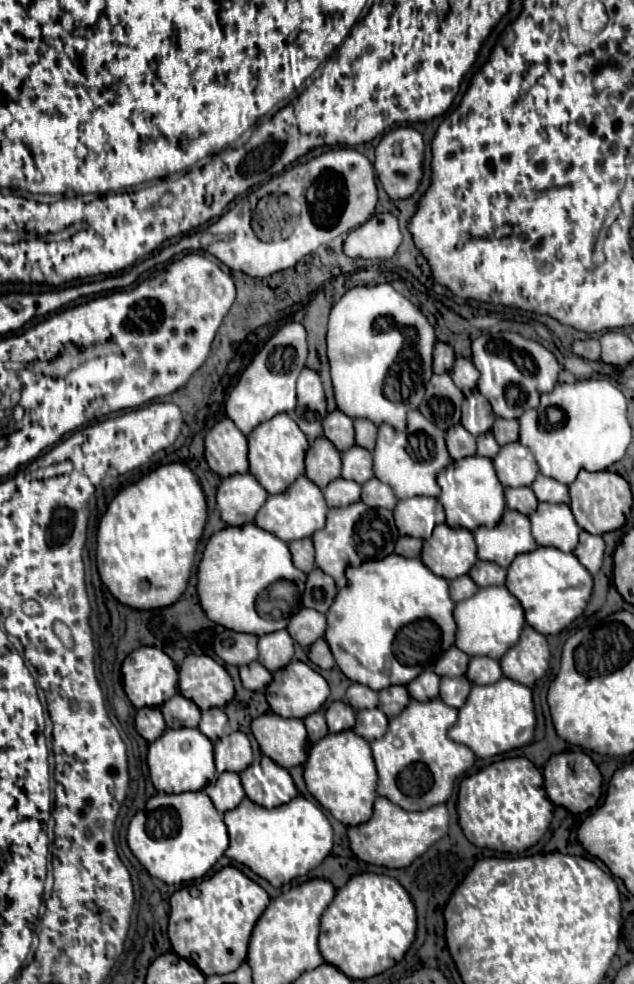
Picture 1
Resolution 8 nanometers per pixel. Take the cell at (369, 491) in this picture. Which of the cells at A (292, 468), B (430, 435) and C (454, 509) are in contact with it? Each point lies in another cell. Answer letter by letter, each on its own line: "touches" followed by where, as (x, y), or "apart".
A: apart
B: touches (388, 485)
C: apart

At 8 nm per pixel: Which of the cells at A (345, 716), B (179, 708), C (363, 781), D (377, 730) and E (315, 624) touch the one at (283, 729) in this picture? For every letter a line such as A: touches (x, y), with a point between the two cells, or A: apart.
A: apart
B: apart
C: touches (307, 755)
D: apart
E: apart

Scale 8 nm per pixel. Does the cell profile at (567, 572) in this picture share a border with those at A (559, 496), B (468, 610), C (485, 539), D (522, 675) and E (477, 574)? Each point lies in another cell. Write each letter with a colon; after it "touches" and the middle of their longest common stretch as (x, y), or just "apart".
A: apart
B: touches (519, 602)
C: touches (520, 554)
D: touches (536, 630)
E: touches (505, 577)

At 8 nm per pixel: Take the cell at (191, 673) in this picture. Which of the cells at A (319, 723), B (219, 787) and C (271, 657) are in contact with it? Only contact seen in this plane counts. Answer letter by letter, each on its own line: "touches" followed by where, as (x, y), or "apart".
A: apart
B: apart
C: apart

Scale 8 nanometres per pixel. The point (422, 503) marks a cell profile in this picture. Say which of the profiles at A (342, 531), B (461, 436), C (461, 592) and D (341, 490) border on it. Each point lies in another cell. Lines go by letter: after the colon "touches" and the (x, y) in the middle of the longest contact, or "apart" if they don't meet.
A: touches (395, 523)
B: apart
C: apart
D: apart

